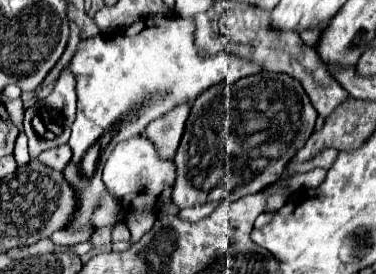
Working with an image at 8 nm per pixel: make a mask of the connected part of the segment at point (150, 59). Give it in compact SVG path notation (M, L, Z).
M181 16L147 18L147 20L139 20L139 22L131 24L127 30L123 30L115 36L97 34L91 38L83 38L72 59L67 67L75 75L77 110L75 122L71 128L71 138L69 138L73 158L69 160L67 168L63 170L63 176L77 196L77 212L65 230L67 232L89 232L91 236L97 234L97 228L91 224L91 216L101 206L101 198L107 192L105 182L101 180L101 170L103 170L103 164L109 158L111 150L121 140L127 140L127 138L143 132L151 120L169 112L179 102L195 100L209 86L221 84L221 82L233 84L239 78L261 70L257 64L241 60L231 52L221 52L215 58L199 58L195 44L193 44L193 20L181 18Z

